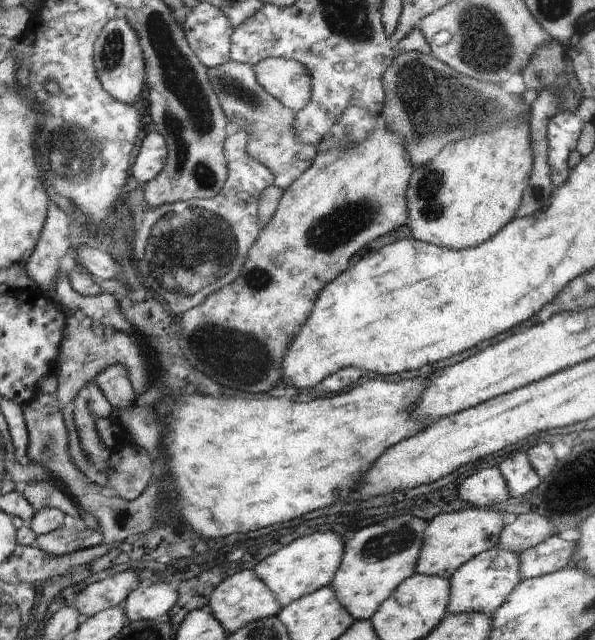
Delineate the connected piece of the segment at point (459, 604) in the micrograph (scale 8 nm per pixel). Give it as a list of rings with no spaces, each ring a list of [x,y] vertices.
[[[494,547],[477,554],[460,566],[449,578],[450,598],[447,612],[460,614],[474,611],[487,615],[496,612],[496,609],[502,606],[502,603],[522,580],[519,554]]]

